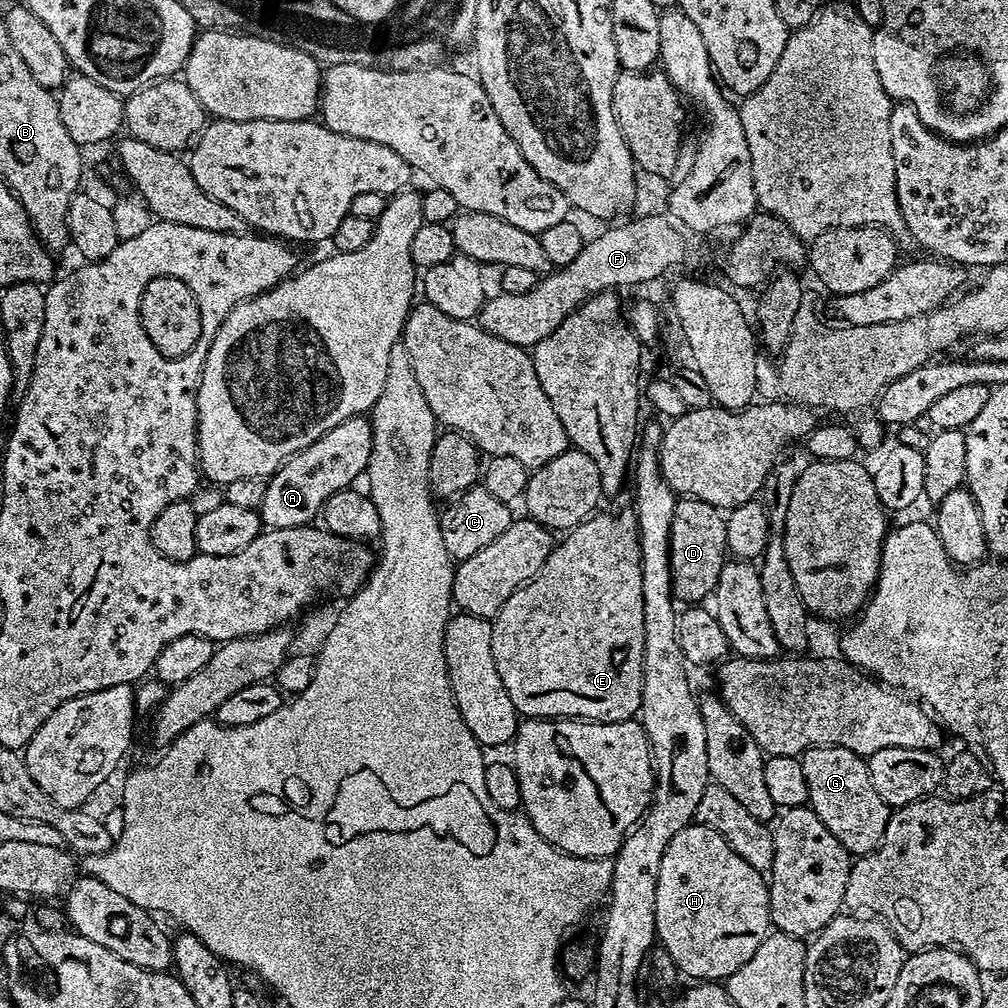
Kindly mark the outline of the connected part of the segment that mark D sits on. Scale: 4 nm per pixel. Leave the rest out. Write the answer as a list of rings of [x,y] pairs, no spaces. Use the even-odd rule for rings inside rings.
[[[677,499],[670,522],[668,562],[672,571],[672,595],[677,601],[704,602],[709,599],[726,562],[726,526],[721,509],[701,500]]]

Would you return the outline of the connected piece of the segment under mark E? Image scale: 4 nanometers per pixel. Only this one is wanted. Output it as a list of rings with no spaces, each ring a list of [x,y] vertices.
[[[631,511],[624,512],[621,516],[615,516],[612,512],[602,512],[589,516],[575,528],[567,529],[563,533],[564,541],[561,544],[559,541],[553,547],[552,553],[540,567],[540,573],[527,584],[517,588],[514,594],[510,594],[510,598],[506,598],[506,602],[491,621],[494,666],[498,670],[498,678],[502,678],[502,686],[510,702],[521,717],[594,720],[601,724],[609,724],[615,720],[629,719],[637,711],[640,699],[640,666],[644,662],[640,535],[636,530],[635,515]]]

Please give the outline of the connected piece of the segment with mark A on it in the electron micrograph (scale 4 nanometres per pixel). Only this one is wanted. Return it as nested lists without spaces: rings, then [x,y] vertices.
[[[367,415],[352,416],[346,422],[334,426],[322,438],[318,438],[301,452],[295,452],[280,465],[277,472],[272,473],[266,480],[266,498],[262,498],[260,523],[265,529],[273,528],[303,528],[311,525],[321,515],[321,508],[332,494],[337,494],[344,488],[352,488],[355,480],[365,475],[370,462],[372,449],[372,422]]]

